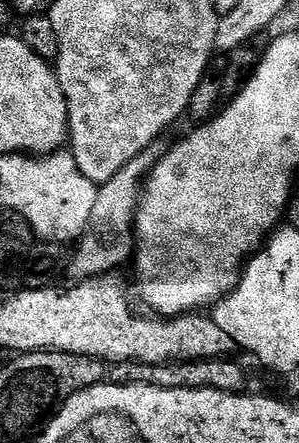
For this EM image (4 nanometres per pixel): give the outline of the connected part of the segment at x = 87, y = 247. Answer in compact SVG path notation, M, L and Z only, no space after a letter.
M149 149L134 157L110 181L106 181L96 192L94 213L90 215L88 228L78 240L76 256L71 256L66 267L69 280L97 279L100 275L111 275L134 255L134 228L136 207L140 204L140 193L148 174L156 166L157 152Z

